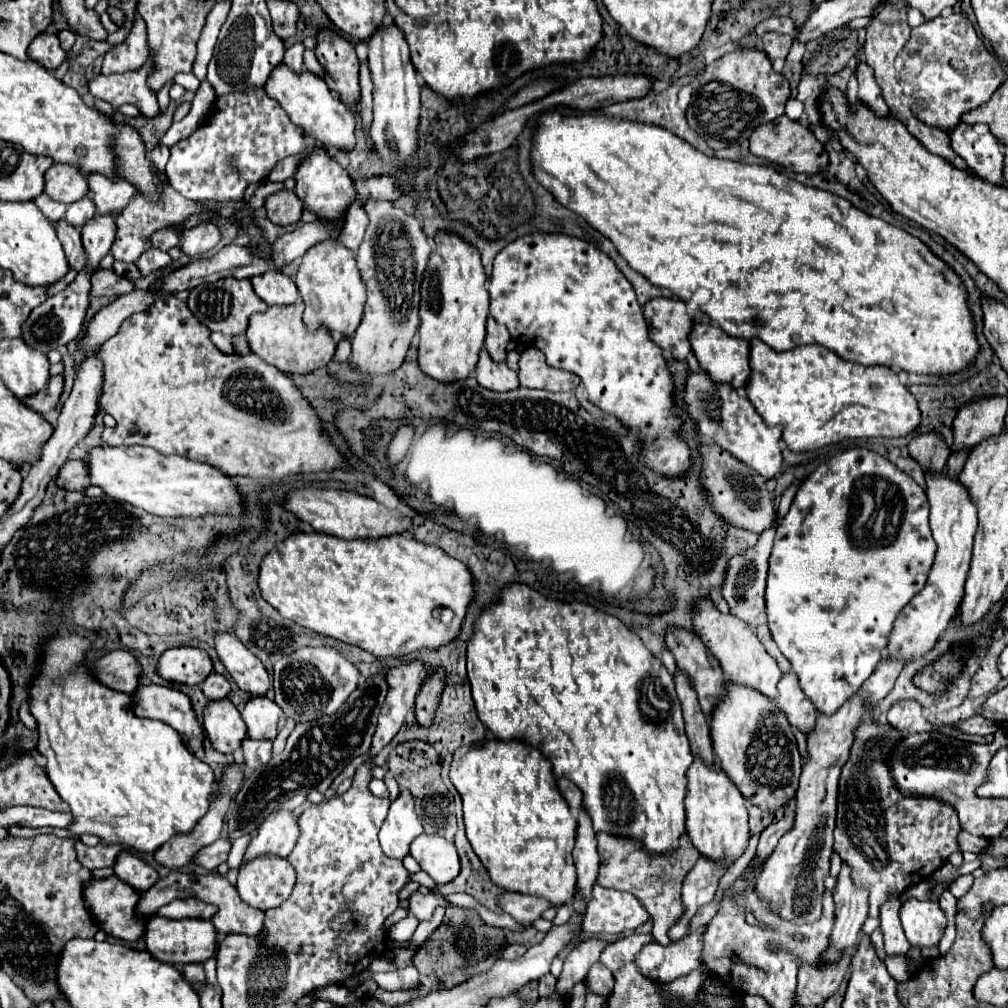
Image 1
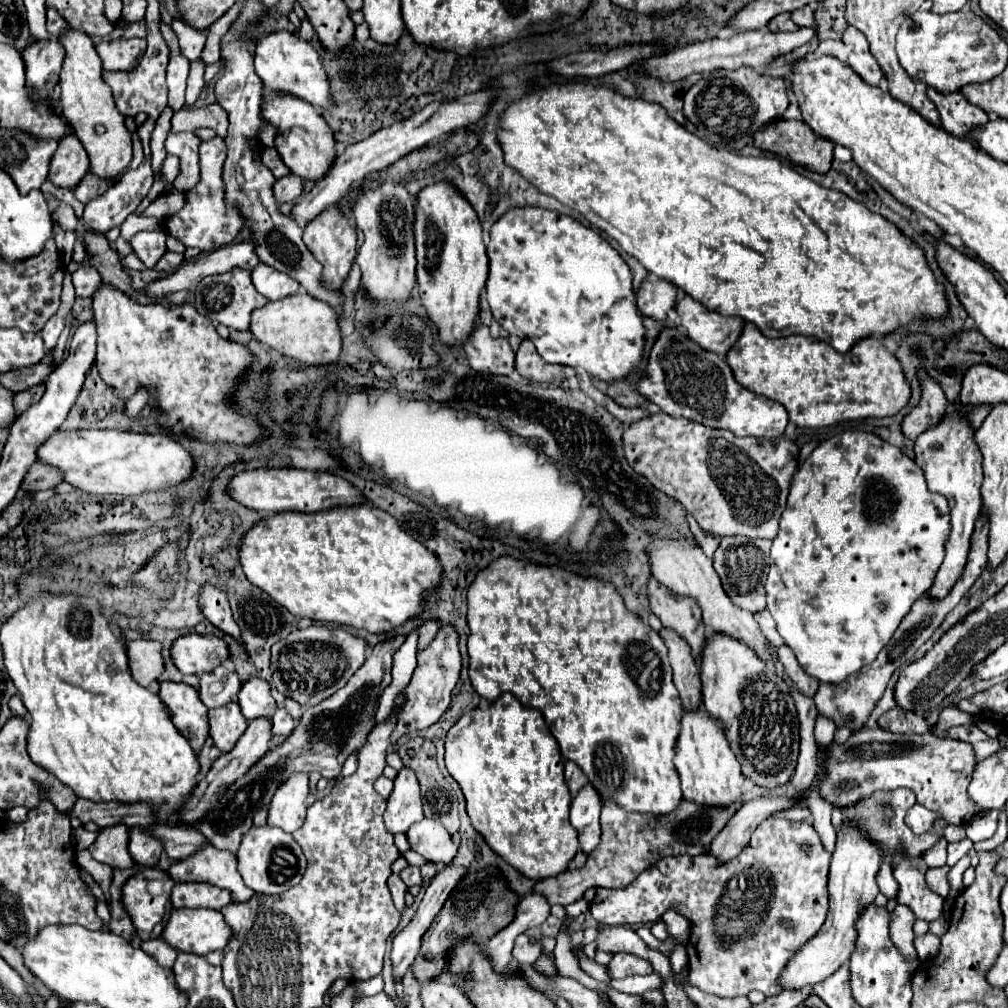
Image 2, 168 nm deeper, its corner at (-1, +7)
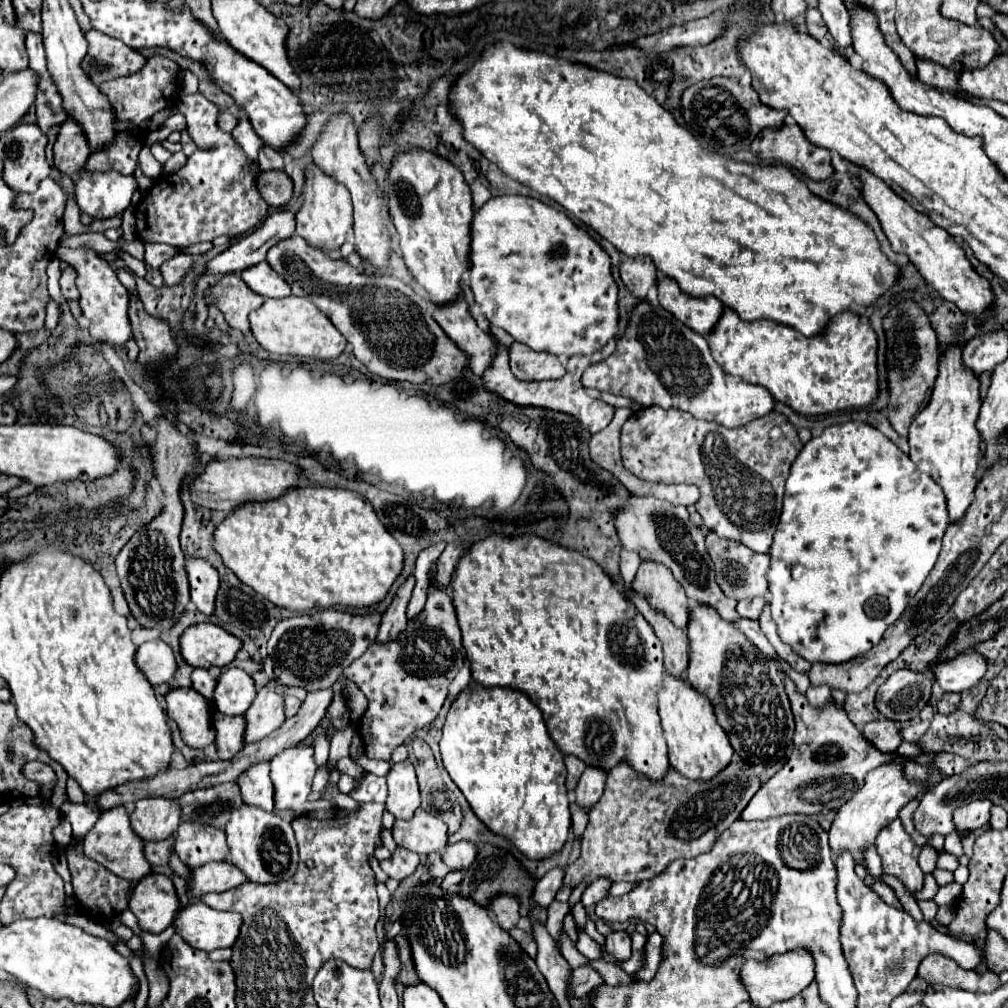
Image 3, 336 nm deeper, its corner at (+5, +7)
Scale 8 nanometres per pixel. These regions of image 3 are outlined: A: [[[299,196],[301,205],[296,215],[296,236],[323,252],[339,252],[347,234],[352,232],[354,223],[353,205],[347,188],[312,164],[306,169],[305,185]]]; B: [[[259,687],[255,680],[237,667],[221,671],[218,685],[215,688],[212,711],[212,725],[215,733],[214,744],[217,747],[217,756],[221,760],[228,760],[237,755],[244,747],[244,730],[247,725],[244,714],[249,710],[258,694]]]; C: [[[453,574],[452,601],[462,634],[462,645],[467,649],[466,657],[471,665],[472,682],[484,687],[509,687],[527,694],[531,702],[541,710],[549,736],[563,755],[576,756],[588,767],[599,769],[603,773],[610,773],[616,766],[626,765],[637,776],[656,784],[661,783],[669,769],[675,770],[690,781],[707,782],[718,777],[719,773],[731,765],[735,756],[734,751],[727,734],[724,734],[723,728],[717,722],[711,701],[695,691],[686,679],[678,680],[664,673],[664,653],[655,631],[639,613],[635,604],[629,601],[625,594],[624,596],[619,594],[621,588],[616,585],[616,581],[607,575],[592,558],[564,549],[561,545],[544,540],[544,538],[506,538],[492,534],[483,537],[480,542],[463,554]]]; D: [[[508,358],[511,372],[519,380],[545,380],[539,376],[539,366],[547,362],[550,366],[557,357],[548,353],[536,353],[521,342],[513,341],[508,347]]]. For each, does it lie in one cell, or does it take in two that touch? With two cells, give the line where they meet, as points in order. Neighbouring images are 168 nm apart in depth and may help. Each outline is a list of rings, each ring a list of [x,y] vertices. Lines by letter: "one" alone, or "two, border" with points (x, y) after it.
A: one
B: two, border (213, 708), (222, 713), (243, 716)
C: two, border (664, 673), (661, 689), (657, 695), (657, 710), (667, 746), (667, 760), (670, 768)
D: one

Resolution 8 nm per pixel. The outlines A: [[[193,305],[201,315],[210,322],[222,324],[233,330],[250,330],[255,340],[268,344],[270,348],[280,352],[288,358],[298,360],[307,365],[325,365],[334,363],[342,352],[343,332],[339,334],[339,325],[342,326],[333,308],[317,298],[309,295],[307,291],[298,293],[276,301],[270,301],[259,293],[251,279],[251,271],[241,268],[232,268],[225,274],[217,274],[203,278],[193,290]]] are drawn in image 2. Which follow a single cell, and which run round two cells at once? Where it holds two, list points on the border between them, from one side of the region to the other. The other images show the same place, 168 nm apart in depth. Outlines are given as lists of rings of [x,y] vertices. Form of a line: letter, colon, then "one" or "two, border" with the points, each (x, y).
A: two, border (269, 301), (257, 307), (251, 313), (249, 320), (250, 329)

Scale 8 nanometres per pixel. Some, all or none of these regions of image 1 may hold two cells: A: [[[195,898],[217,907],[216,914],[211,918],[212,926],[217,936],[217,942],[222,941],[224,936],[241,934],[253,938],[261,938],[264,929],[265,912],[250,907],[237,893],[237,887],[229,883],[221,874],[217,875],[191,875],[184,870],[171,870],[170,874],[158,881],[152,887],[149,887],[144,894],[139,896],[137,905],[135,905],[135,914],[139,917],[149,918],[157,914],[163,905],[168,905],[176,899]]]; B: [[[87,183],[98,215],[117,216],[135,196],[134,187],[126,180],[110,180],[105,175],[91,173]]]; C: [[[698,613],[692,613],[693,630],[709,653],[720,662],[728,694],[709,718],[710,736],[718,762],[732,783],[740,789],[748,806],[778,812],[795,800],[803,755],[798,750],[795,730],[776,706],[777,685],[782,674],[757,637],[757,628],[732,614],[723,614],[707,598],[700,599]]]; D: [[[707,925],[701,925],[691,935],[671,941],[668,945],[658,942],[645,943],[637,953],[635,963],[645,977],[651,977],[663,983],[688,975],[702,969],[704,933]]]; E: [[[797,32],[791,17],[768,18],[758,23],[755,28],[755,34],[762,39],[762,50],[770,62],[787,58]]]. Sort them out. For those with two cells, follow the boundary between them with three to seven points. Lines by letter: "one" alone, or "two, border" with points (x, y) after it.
A: one
B: one
C: two, border (727, 682), (734, 682), (754, 688), (774, 701)
D: one
E: two, border (760, 35), (766, 31), (794, 35)

